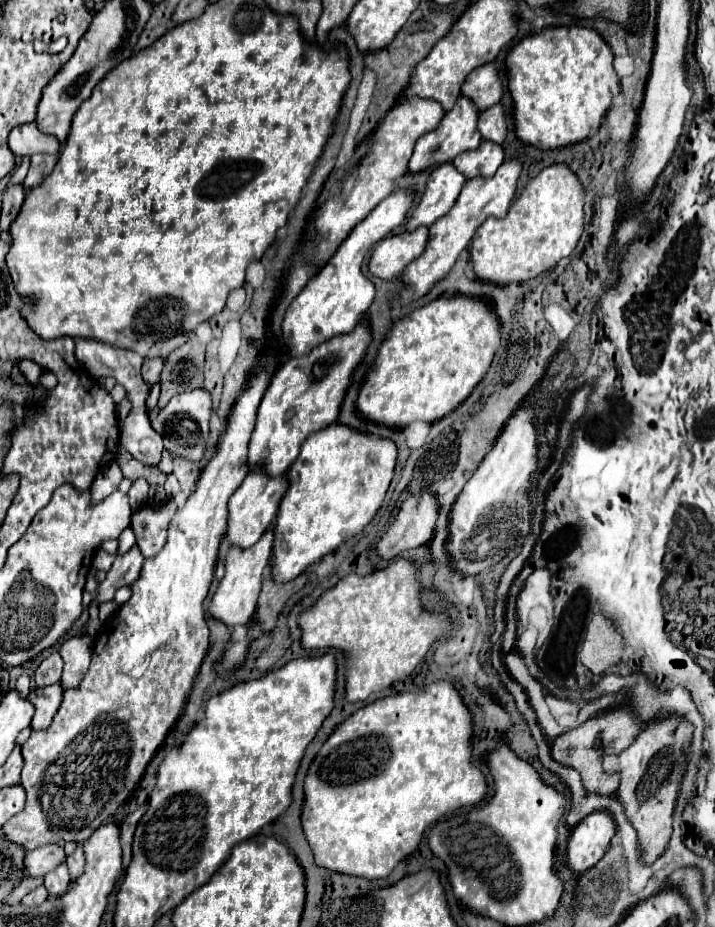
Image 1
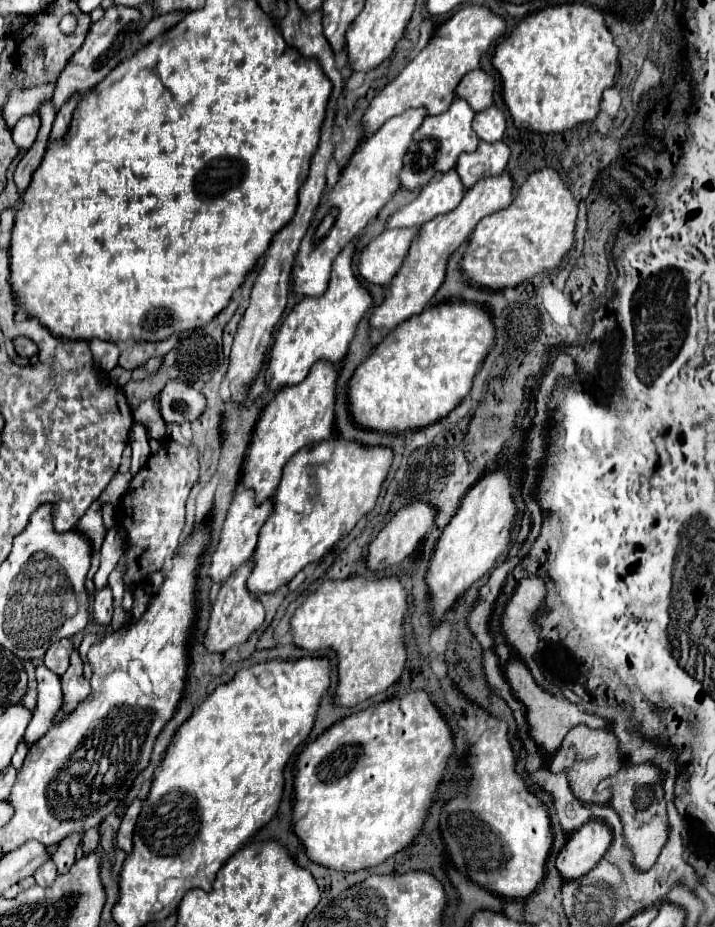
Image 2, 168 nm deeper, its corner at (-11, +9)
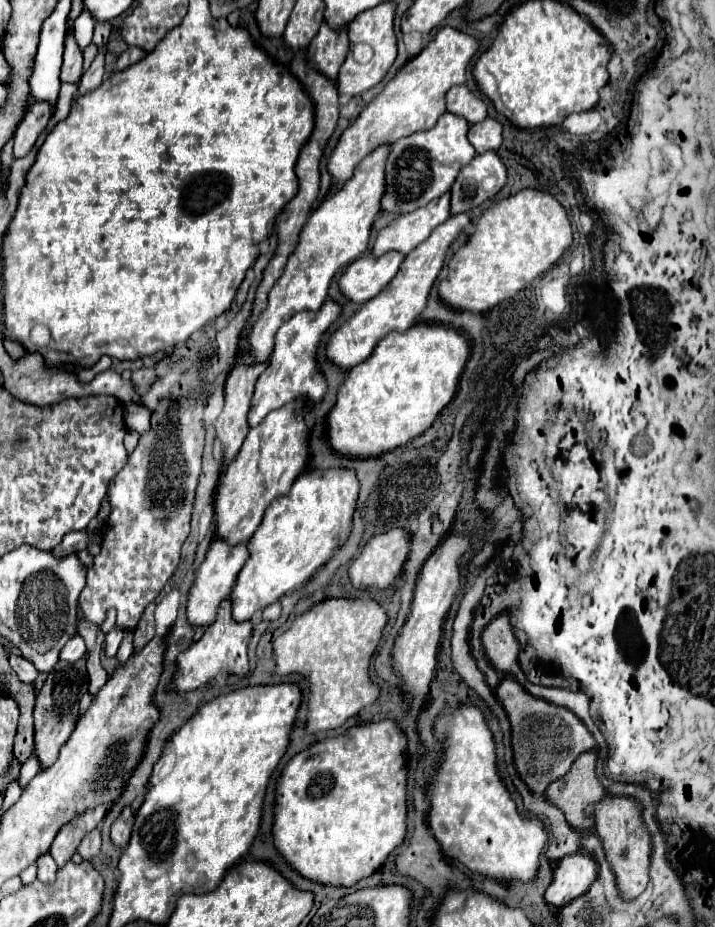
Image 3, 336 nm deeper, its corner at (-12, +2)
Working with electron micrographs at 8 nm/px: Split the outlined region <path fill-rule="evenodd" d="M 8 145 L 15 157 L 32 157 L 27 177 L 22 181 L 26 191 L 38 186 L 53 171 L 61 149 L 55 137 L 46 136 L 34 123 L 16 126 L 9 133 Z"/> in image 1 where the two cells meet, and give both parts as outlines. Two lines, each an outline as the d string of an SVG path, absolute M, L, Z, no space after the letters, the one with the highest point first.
M34 123L16 126L9 133L8 145L11 153L17 156L33 156L42 152L60 153L60 144L55 137L43 134Z
M56 152L34 154L30 160L31 166L26 175L27 177L22 181L25 190L28 191L38 186L53 171L58 159L59 153Z

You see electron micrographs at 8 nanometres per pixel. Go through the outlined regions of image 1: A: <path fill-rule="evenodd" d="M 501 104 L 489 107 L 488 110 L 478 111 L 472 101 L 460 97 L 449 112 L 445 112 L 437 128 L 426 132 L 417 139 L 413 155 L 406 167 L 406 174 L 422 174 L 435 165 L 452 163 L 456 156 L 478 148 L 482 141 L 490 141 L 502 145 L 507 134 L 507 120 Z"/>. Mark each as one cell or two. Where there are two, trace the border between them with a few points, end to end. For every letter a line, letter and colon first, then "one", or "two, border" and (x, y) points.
A: two, border (479, 111), (476, 129), (482, 140)

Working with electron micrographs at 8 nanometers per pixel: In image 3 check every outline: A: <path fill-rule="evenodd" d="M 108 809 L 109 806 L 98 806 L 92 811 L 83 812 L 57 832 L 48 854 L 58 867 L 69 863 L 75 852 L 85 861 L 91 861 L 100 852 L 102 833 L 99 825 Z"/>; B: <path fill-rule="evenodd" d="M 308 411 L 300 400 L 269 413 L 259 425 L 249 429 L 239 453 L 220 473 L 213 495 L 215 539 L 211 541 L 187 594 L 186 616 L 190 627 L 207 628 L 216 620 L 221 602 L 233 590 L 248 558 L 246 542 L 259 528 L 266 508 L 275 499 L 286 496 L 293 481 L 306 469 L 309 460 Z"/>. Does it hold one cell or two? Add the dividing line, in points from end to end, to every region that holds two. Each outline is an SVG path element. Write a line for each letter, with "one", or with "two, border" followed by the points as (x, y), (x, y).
A: two, border (98, 828), (95, 827), (78, 844), (76, 851)
B: two, border (215, 538), (223, 539), (230, 545), (245, 543)

